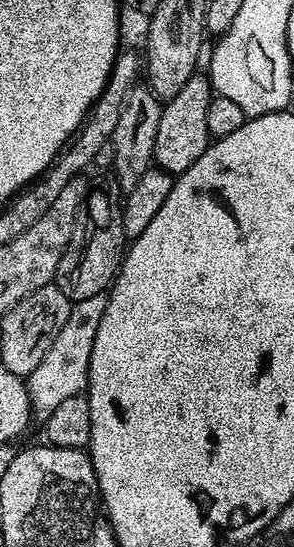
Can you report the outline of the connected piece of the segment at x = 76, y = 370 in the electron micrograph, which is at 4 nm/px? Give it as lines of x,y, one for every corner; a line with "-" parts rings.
106,294
97,297
85,297
85,301
72,303
71,312
61,325
49,353
41,357
41,365
26,376
27,392
31,398
32,408
46,417
66,401
68,397
77,397
87,389
87,370
89,369
89,353
93,353
93,337
97,337
97,325
101,325
101,316
105,313

